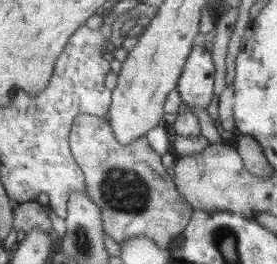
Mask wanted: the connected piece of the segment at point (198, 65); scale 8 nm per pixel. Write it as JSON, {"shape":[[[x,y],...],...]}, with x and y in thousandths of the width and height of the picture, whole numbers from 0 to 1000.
{"shape":[[[708,163],[639,333],[661,390],[693,413],[744,413],[773,367],[773,292],[780,250],[769,201]]]}

